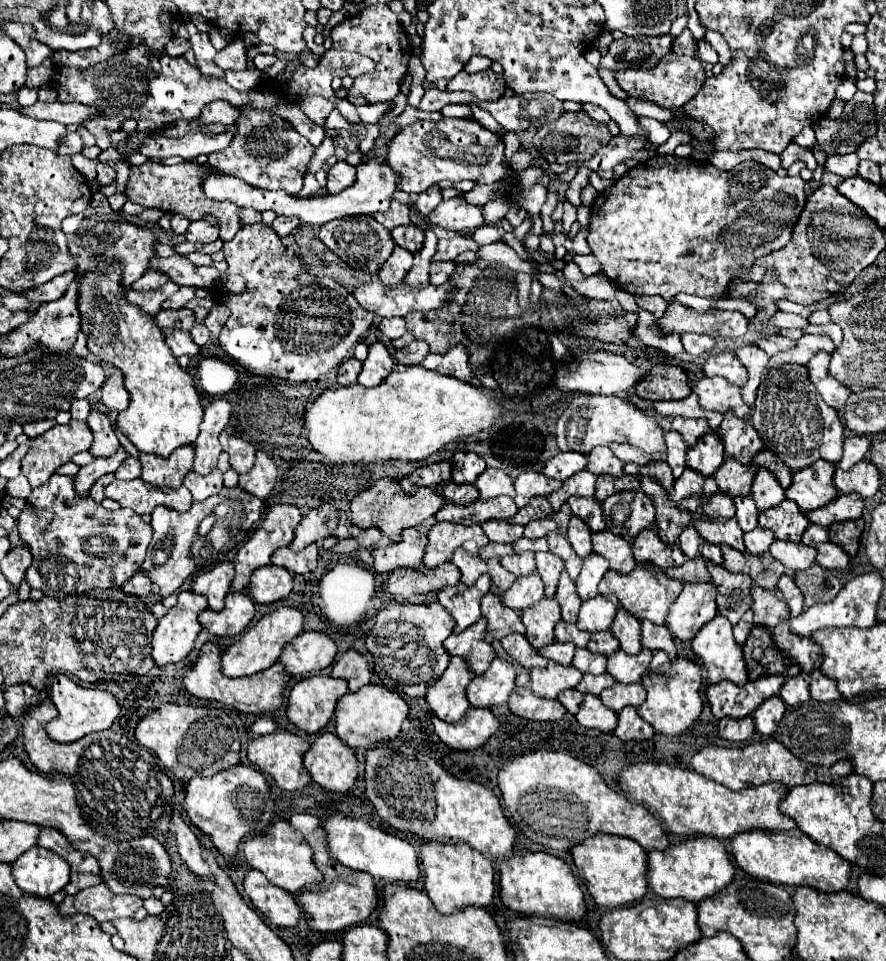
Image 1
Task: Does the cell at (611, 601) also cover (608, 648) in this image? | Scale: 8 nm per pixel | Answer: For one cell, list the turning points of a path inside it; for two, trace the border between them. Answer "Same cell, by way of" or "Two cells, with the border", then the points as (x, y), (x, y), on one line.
Two cells, with the border (591, 633), (599, 632), (600, 630), (611, 629)

